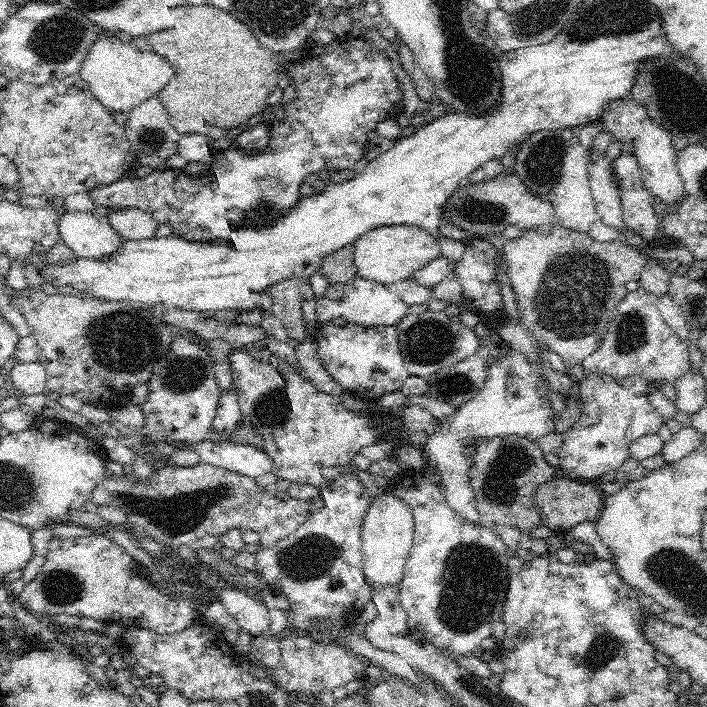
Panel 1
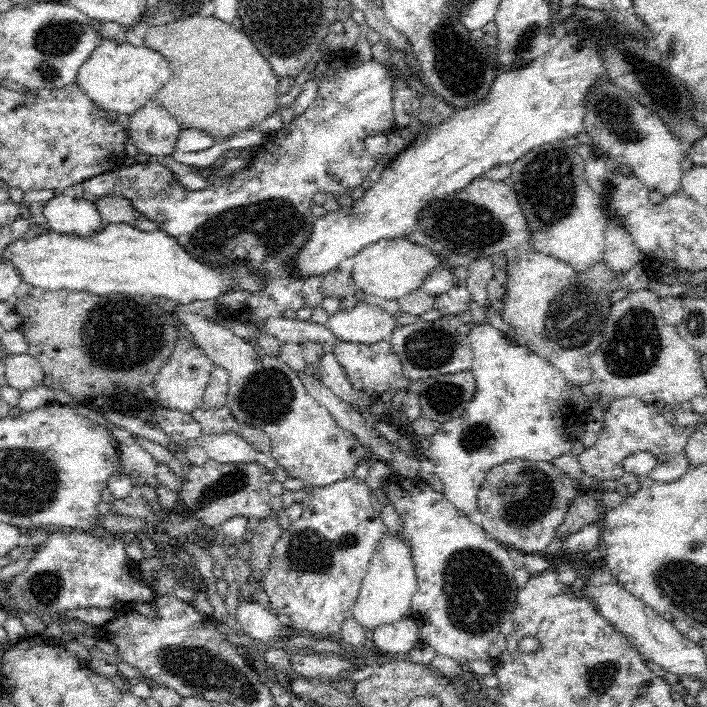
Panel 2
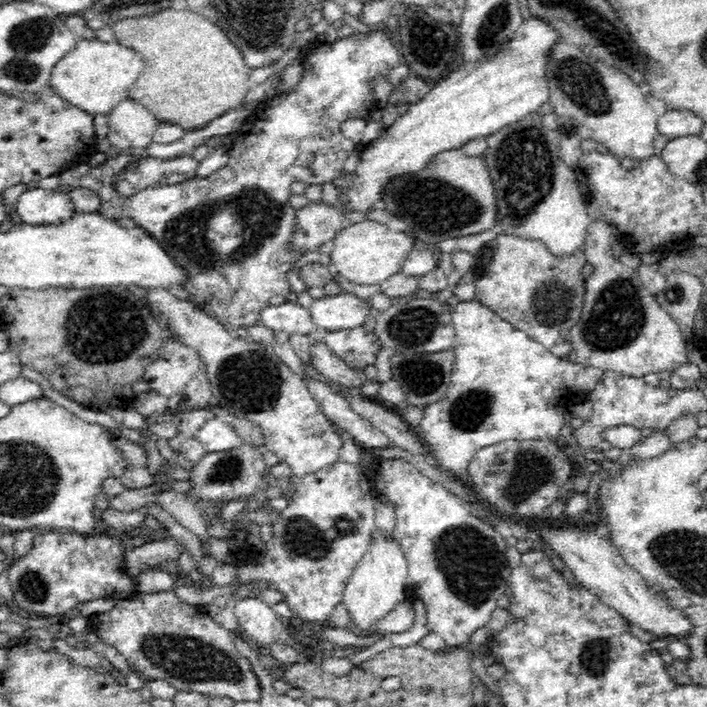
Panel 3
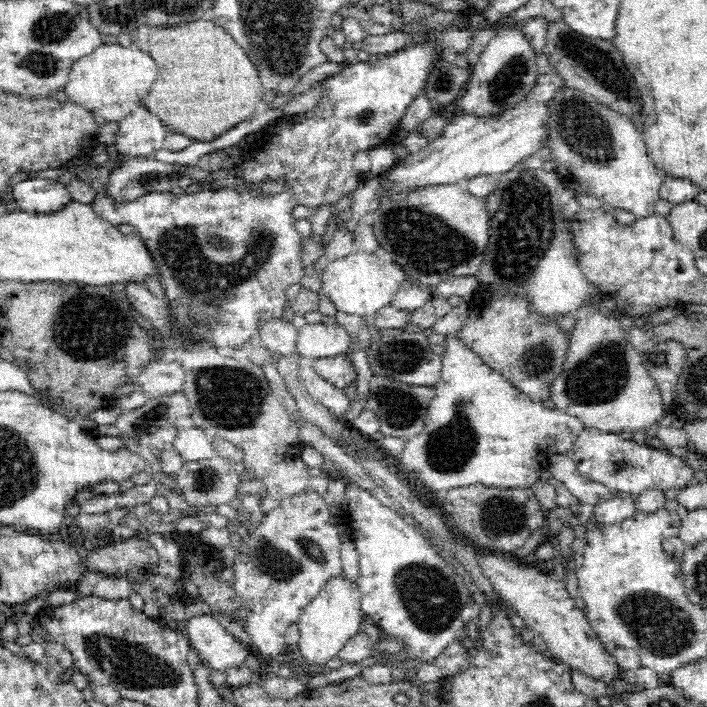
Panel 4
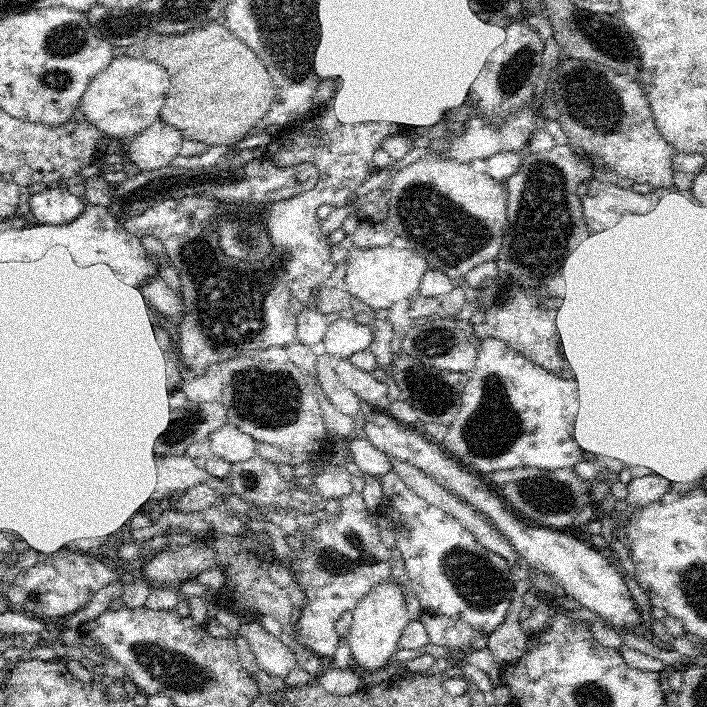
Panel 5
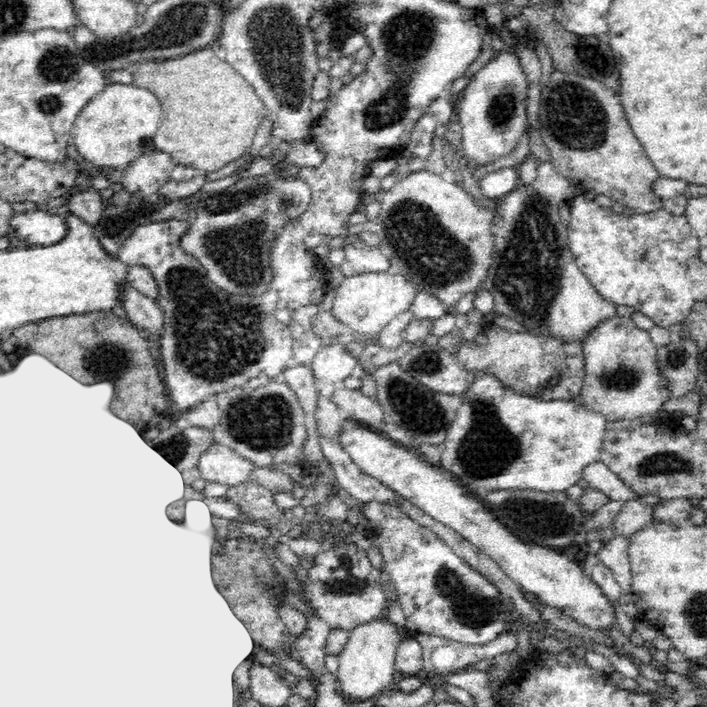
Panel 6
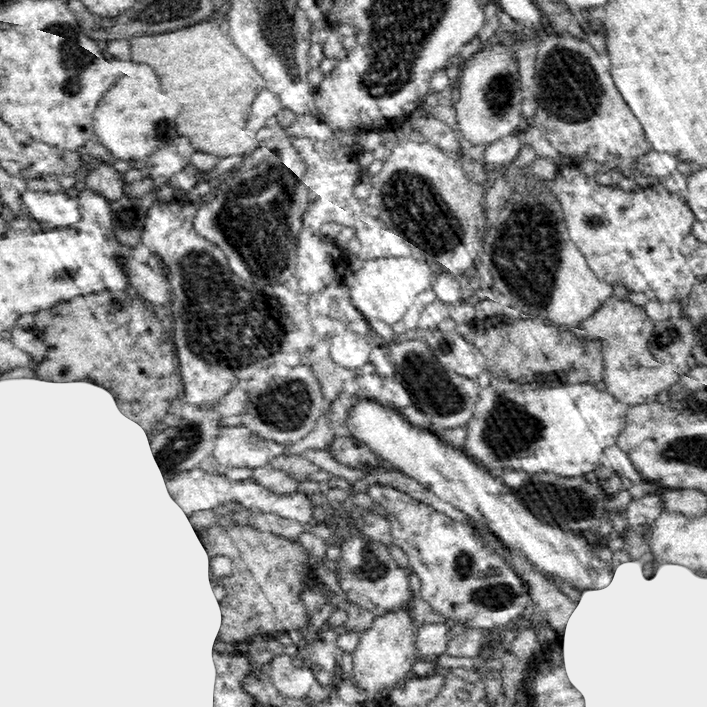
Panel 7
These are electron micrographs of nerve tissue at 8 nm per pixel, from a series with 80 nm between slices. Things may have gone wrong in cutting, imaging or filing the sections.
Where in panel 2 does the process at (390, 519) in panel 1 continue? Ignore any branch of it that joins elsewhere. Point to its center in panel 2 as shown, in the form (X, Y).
(386, 594)

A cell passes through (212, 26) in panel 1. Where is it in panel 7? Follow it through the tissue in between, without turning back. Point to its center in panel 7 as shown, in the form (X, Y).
(207, 86)

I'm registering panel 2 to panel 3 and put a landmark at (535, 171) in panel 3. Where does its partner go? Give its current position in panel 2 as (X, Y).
(559, 196)

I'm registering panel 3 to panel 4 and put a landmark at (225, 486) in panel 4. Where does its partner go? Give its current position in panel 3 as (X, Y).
(254, 472)

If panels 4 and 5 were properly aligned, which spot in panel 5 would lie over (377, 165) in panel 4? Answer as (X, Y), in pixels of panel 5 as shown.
(395, 154)

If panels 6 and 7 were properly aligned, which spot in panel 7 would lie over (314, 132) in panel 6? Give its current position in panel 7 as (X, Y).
(312, 105)

